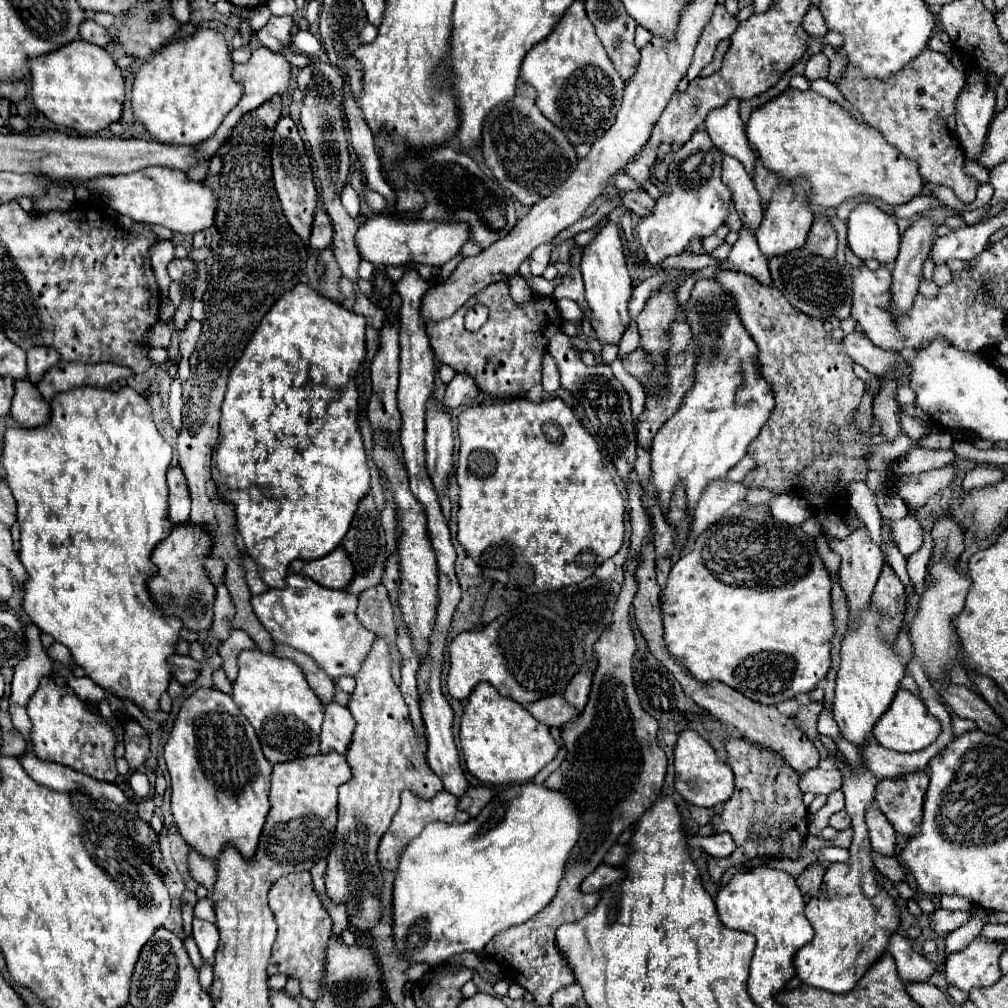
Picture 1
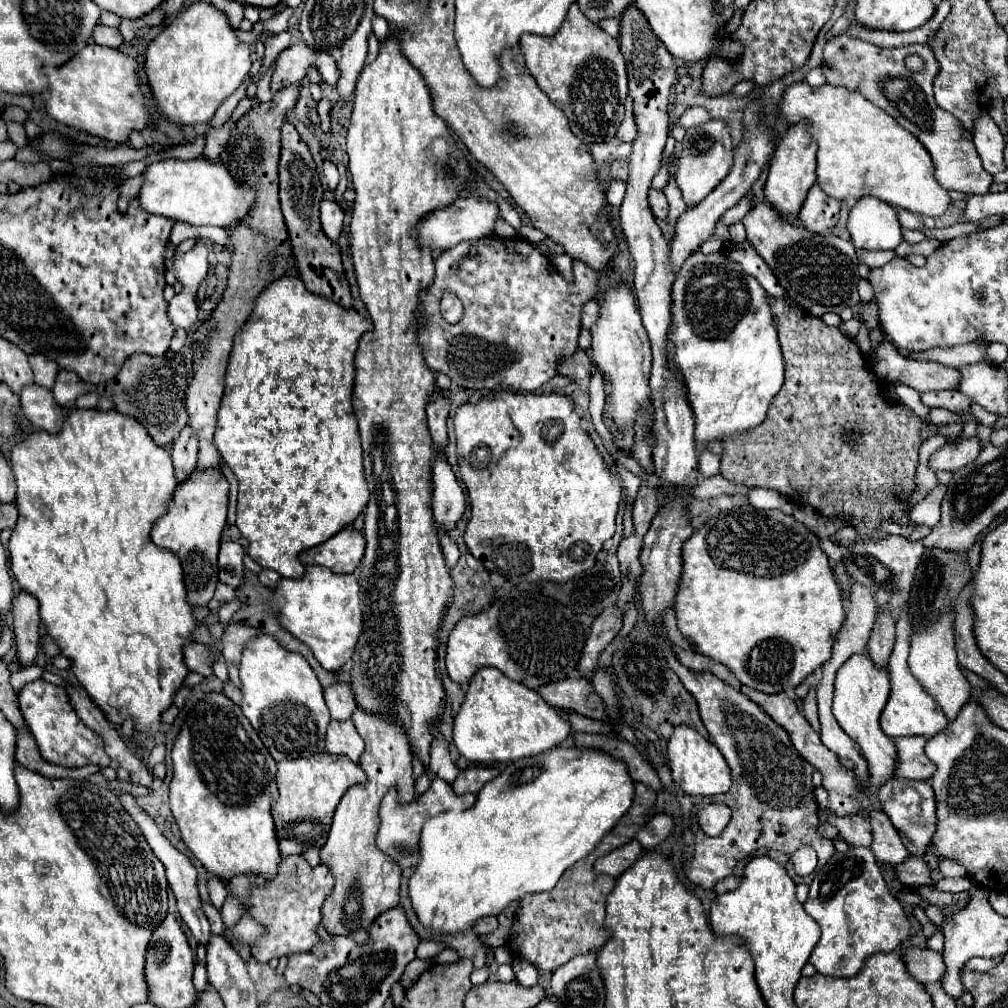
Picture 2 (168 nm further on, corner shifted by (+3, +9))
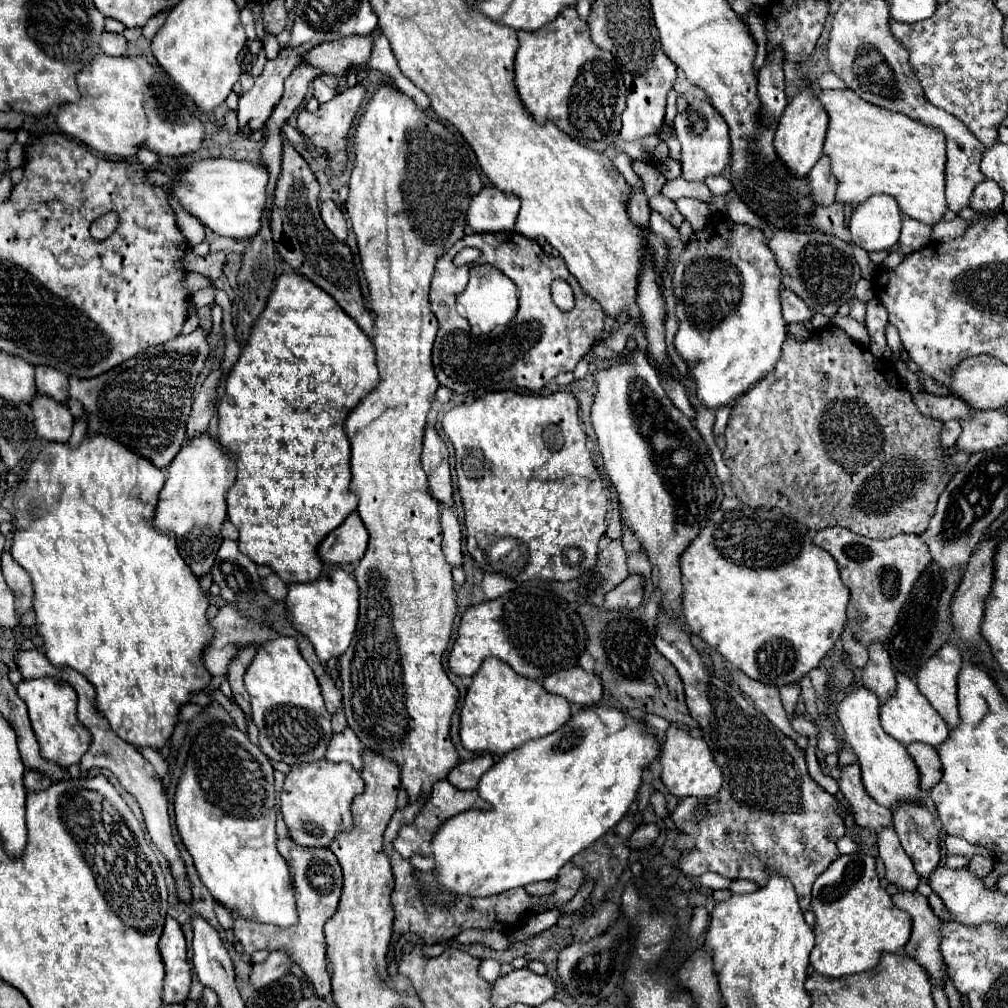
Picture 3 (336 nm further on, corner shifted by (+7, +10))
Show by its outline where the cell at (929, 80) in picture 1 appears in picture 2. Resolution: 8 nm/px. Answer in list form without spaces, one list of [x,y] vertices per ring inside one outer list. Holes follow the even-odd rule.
[[[846,33],[830,39],[824,47],[824,61],[822,71],[828,83],[846,87],[848,91],[862,93],[870,103],[892,115],[898,125],[908,129],[930,153],[934,163],[934,177],[944,189],[954,189],[962,193],[986,193],[992,175],[984,171],[982,161],[974,149],[972,135],[968,129],[952,117],[952,113],[940,109],[934,101],[932,93],[932,81],[936,73],[940,71],[940,65],[936,65],[936,57],[932,53],[930,45],[906,45],[896,49],[882,49],[872,43],[864,43],[860,39],[854,39]],[[906,55],[920,55],[926,61],[924,73],[910,73],[904,67]]]

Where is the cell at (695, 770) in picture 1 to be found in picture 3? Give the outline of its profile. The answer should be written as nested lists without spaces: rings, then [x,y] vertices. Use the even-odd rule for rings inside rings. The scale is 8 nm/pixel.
[[[670,726],[666,730],[666,740],[664,740],[664,750],[660,756],[662,764],[662,782],[668,788],[670,794],[678,798],[694,796],[694,798],[712,798],[722,786],[722,774],[720,768],[716,766],[712,752],[708,744],[702,738],[694,738],[690,732]]]

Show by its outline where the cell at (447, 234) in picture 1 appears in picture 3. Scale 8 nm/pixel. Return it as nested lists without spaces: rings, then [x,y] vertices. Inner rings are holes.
[[[482,188],[470,202],[468,224],[476,232],[504,232],[514,230],[520,210],[520,198],[498,188]]]

